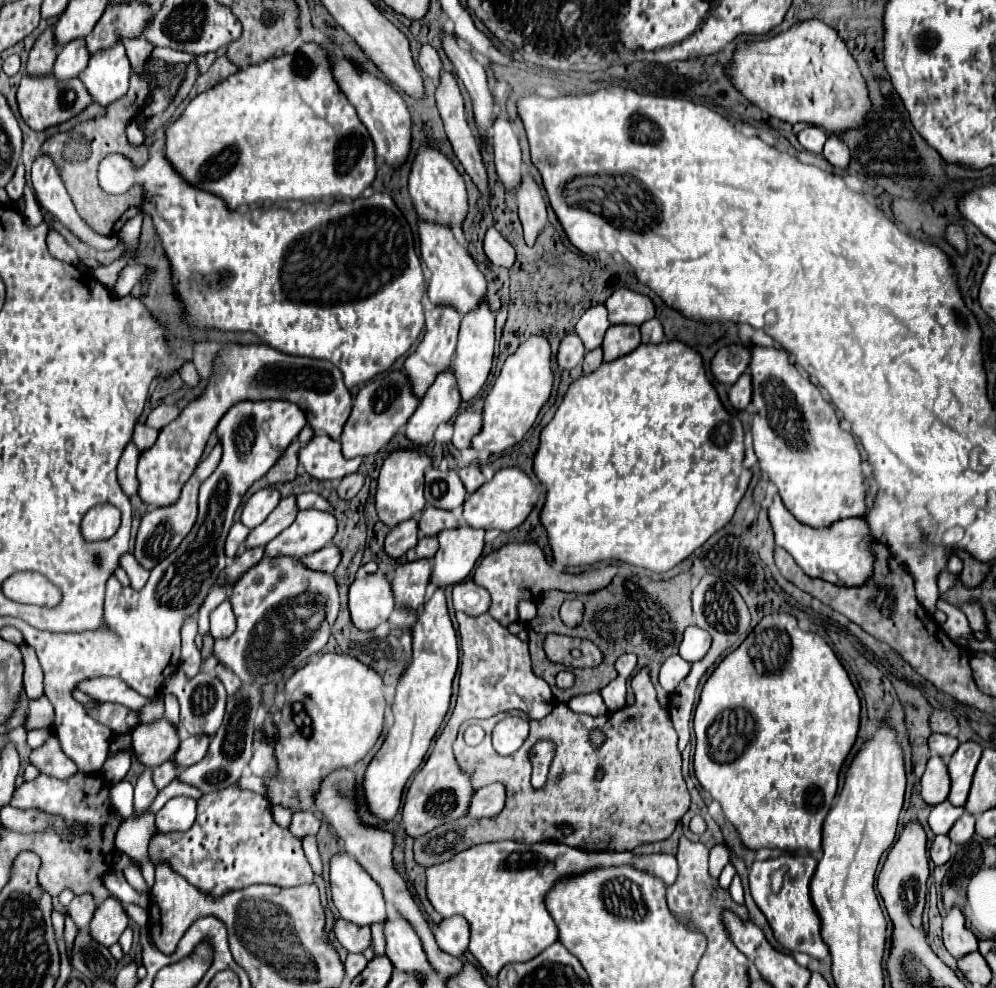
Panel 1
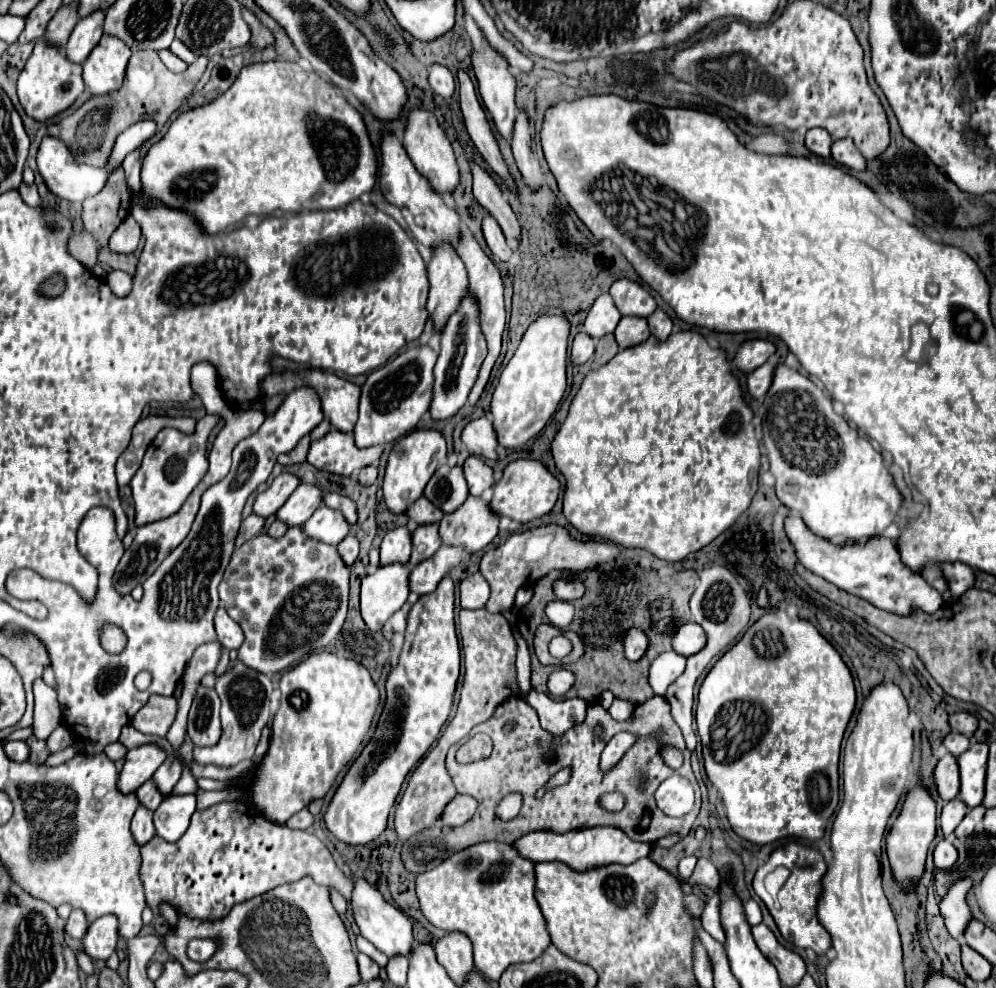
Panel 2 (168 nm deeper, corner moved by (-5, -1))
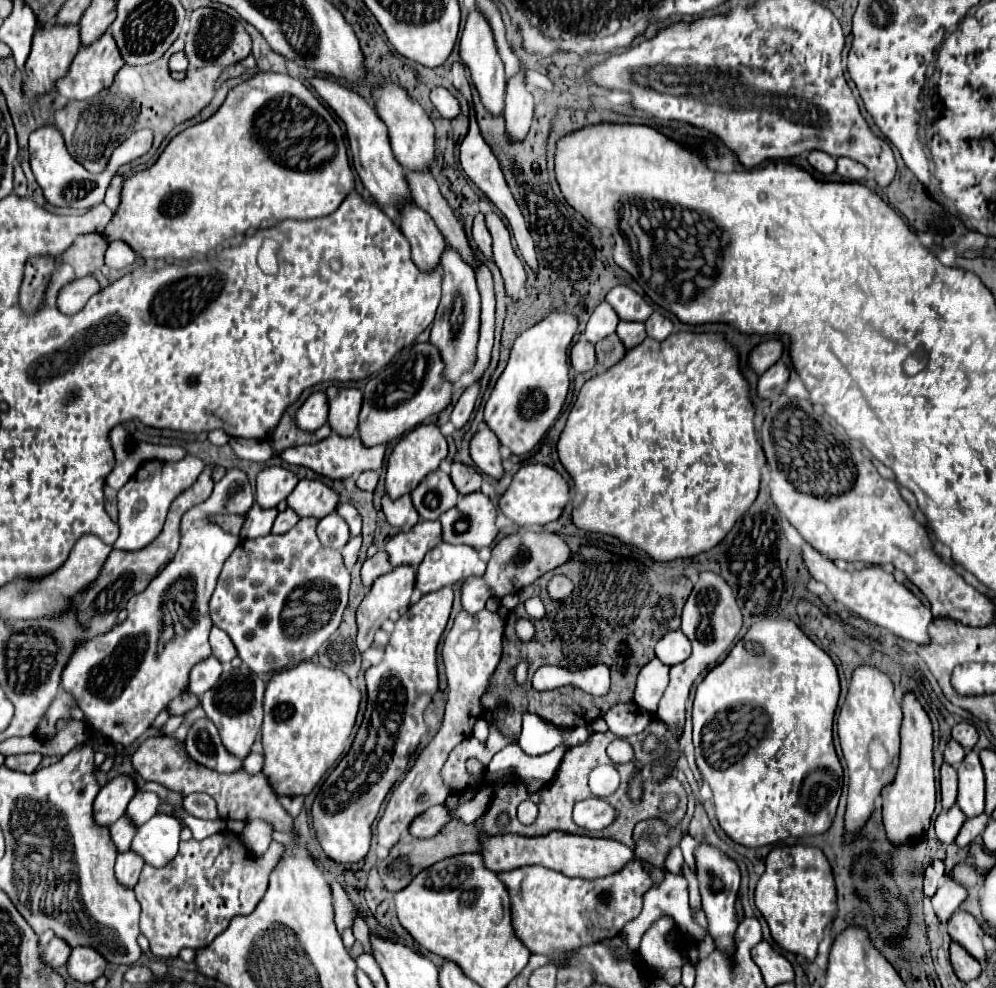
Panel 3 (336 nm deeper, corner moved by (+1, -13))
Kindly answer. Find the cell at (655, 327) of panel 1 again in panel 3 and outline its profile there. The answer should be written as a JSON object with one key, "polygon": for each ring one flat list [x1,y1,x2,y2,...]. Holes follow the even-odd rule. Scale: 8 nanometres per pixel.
{"polygon":[[652,313,652,317,644,325,646,325,648,337,652,337,656,341,664,341,672,333,672,321,660,313]]}

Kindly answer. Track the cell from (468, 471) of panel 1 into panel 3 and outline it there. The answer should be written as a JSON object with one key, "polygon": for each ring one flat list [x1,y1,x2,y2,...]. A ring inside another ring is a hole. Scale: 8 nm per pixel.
{"polygon":[[452,463,452,483,458,489,460,495,470,495,470,493,478,493,480,485,482,485,482,475,464,463]]}

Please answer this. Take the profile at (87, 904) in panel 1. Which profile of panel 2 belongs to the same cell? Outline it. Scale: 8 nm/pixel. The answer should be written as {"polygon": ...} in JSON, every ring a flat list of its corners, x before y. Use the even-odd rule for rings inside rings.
{"polygon":[[74,909,74,911,70,913,66,925,64,925,64,931,66,931,72,939,82,939,84,933,86,933,86,929,88,929,88,921,86,921,84,913,82,913,80,909]]}

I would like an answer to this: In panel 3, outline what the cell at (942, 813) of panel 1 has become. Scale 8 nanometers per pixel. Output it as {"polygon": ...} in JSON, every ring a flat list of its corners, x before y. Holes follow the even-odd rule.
{"polygon":[[954,805,948,811,942,811,934,823,936,827,936,837,944,843,944,845,952,845,962,823,966,821,966,815,960,811,958,805]]}

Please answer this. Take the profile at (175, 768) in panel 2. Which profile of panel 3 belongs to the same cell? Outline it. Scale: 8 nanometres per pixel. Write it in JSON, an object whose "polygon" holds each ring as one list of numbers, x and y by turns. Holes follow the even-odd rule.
{"polygon":[[138,791,134,795,134,799,128,803,126,813,130,813,130,817,134,817,134,821,138,821,138,827,144,825,150,817,154,817,158,813,158,805,160,805,160,797,152,791]]}

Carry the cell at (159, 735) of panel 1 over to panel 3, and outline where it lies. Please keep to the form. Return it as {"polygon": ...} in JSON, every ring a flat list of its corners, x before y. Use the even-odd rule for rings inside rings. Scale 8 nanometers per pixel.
{"polygon":[[118,775,110,783,106,783,96,801,94,801,94,817,100,825,112,825,122,813,126,813,126,807,130,799,136,795,138,785,130,775]]}

